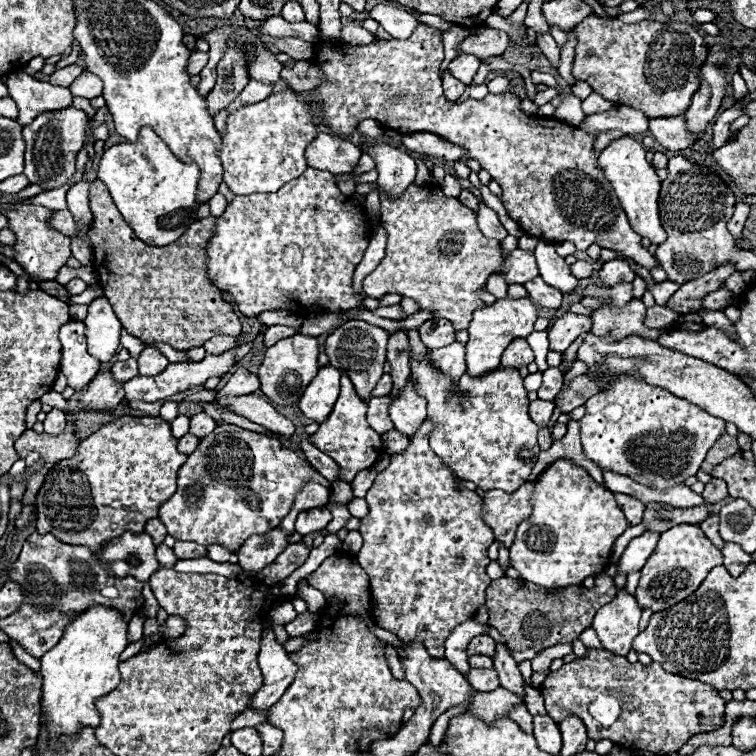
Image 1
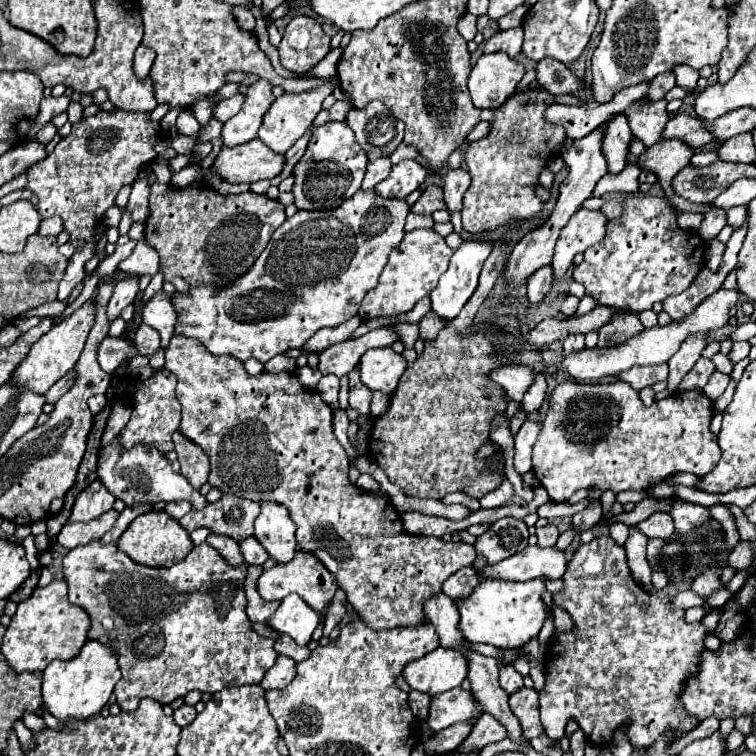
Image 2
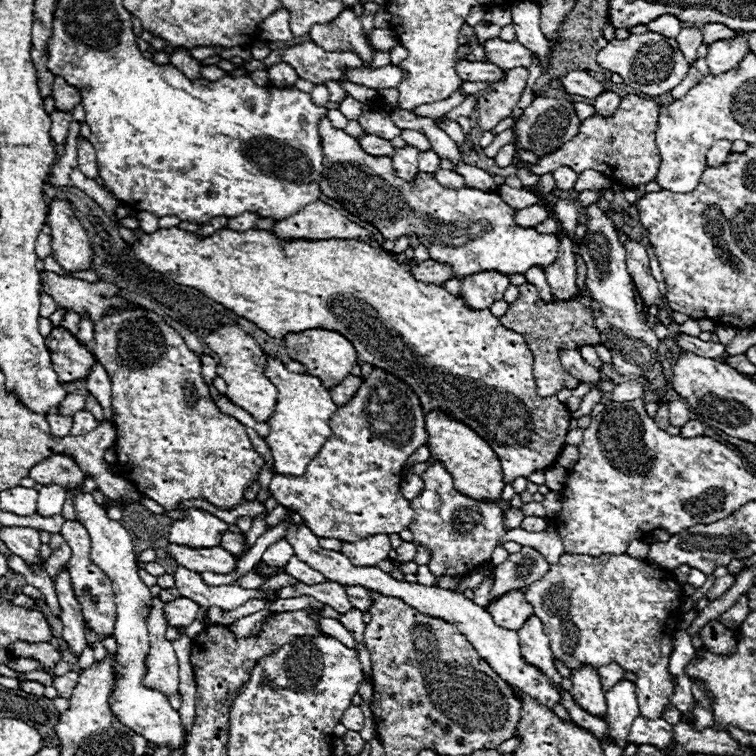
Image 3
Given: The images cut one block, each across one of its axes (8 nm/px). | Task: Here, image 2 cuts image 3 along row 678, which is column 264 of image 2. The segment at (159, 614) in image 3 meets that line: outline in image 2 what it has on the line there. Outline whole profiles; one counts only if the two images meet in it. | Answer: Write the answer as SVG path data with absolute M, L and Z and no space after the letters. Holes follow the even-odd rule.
M254 138L234 148L222 146L212 164L212 172L230 184L240 182L252 184L262 178L270 180L278 176L282 166L284 156L274 154L268 146L264 146L258 138Z

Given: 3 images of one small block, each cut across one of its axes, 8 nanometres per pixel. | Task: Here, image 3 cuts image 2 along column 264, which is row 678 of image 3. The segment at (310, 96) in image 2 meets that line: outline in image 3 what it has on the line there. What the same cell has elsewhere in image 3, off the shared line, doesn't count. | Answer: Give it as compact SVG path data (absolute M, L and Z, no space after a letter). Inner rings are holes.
M84 484L70 488L70 492L74 494L76 520L82 522L90 534L90 542L92 542L90 560L98 568L102 568L102 572L106 572L108 578L112 580L114 594L116 594L116 608L118 608L116 610L116 628L112 634L118 644L118 650L114 654L114 660L116 660L114 682L116 682L116 686L110 694L110 708L124 726L128 726L136 734L142 734L148 742L154 742L156 746L178 748L184 742L178 710L174 710L170 706L170 702L164 694L144 686L144 676L146 676L144 662L146 662L146 654L150 650L146 618L152 610L152 596L150 596L148 586L144 586L140 576L136 574L136 554L134 554L132 538L128 536L126 528L120 522L110 520L106 516L104 506L96 504L92 494L82 492L82 488L84 488Z

